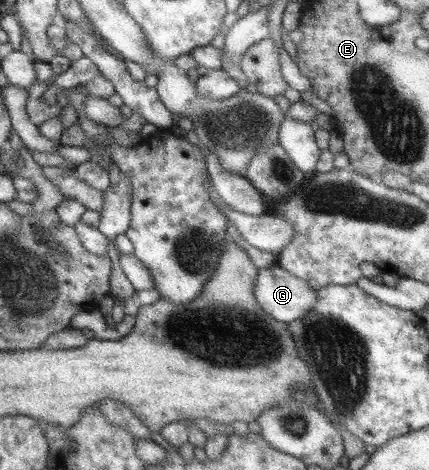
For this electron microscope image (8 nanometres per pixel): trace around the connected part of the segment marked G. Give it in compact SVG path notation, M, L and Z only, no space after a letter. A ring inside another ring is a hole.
M277 265L259 270L253 289L261 309L284 324L299 319L317 300L315 288Z

